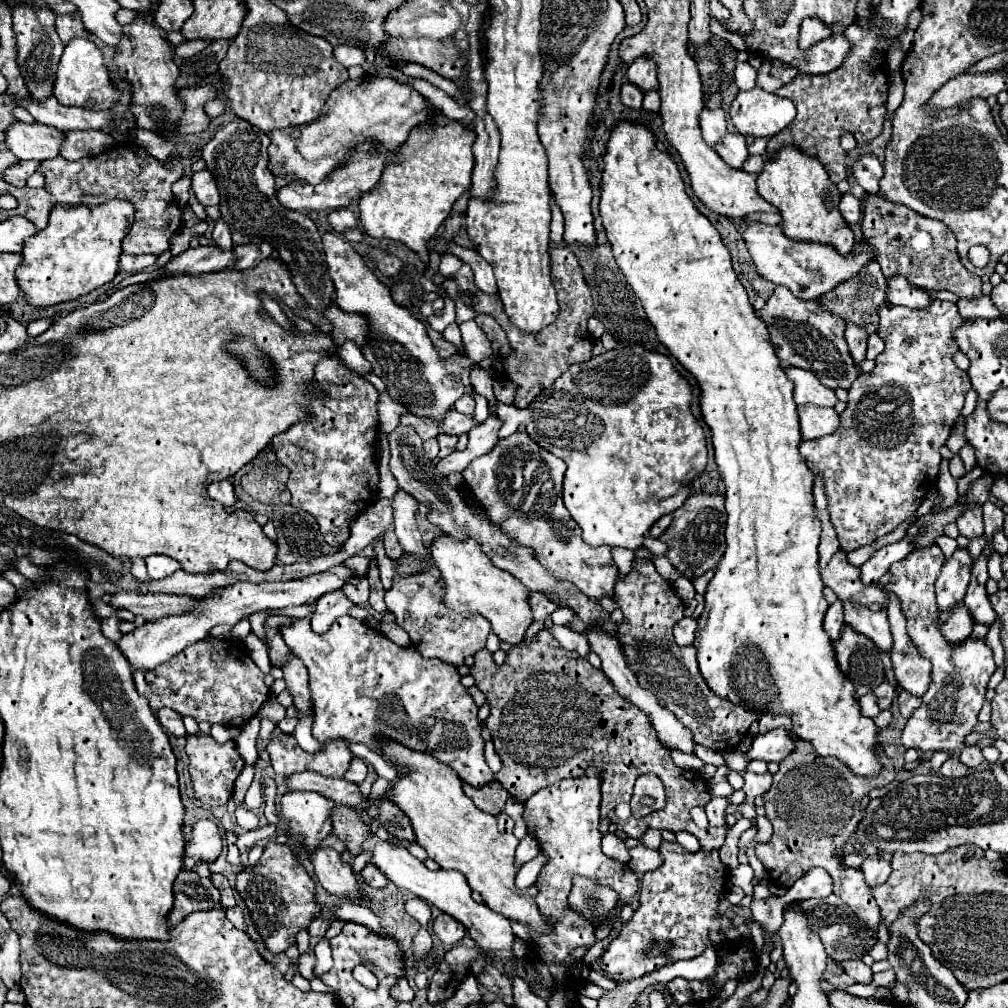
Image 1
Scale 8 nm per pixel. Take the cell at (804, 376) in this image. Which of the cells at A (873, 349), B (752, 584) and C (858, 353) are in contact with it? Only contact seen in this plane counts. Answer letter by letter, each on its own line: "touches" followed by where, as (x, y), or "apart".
A: apart
B: touches (793, 386)
C: apart

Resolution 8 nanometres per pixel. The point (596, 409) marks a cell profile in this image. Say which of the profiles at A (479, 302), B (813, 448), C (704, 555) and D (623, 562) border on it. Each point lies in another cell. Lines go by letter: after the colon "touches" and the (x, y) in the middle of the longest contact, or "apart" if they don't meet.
A: touches (551, 384)
B: apart
C: touches (682, 503)
D: touches (623, 547)

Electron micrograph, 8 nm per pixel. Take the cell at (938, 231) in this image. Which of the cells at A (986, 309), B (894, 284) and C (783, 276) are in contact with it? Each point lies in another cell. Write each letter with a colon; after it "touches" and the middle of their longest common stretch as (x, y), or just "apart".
A: touches (971, 298)
B: touches (908, 280)
C: touches (872, 246)

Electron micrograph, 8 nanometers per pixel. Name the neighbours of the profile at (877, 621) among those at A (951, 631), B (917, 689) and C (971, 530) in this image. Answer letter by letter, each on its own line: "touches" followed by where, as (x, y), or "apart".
A: apart
B: touches (889, 629)
C: apart

